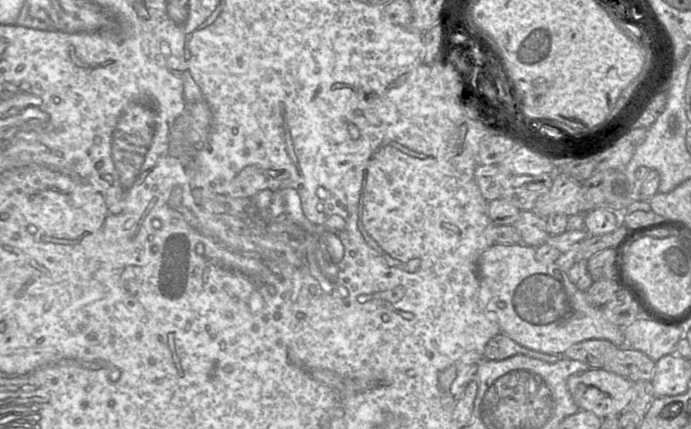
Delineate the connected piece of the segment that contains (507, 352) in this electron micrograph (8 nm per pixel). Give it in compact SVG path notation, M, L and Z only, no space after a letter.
M503 332L498 333L490 339L484 351L485 358L490 360L504 360L517 354L526 355L549 363L557 362L561 357L564 357L562 355L544 354L523 347Z

